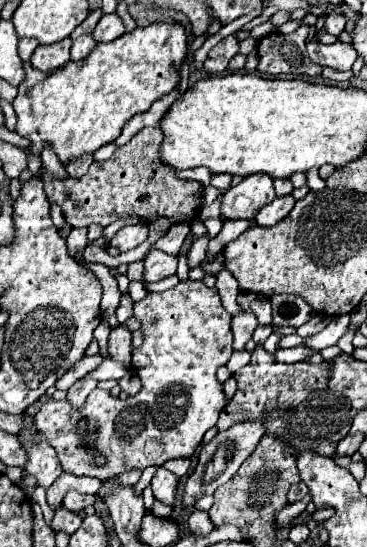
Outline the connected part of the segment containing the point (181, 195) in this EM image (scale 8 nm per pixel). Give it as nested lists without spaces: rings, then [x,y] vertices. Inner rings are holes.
[[[142,128],[128,144],[118,146],[110,160],[94,160],[82,178],[56,180],[52,174],[42,170],[48,200],[62,208],[66,222],[74,228],[90,224],[108,226],[116,216],[140,216],[146,222],[156,216],[168,216],[172,224],[190,222],[200,210],[204,186],[194,180],[176,178],[174,172],[158,160],[160,144],[156,144],[154,138],[162,138],[160,128]]]

